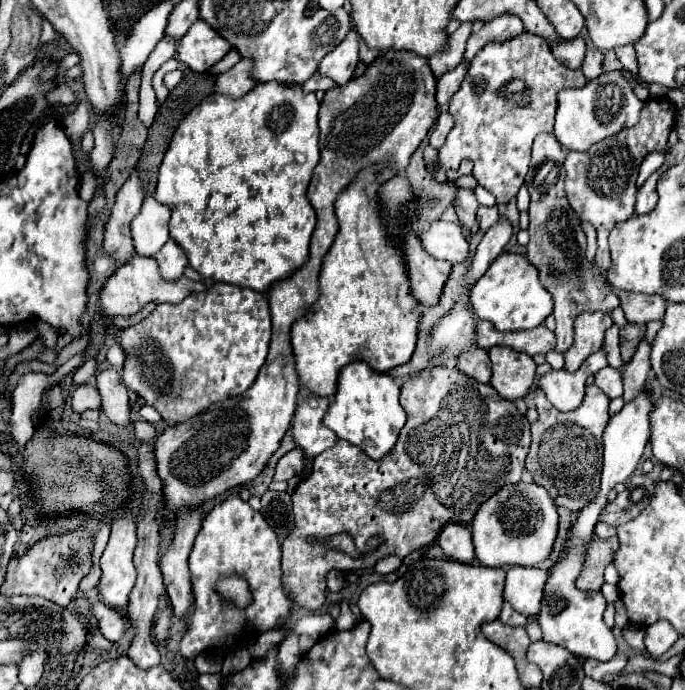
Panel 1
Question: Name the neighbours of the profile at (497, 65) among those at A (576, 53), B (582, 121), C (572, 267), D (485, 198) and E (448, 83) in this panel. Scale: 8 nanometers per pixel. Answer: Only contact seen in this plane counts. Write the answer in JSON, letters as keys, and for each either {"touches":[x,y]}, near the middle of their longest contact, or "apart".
{"A":{"touches":[562,63]},"B":{"touches":[556,101]},"C":{"touches":[531,153]},"D":{"touches":[489,191]},"E":{"touches":[458,86]}}

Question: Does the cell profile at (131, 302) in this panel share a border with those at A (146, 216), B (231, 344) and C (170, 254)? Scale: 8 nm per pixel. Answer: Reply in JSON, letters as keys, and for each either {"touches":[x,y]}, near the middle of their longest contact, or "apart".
{"A":{"touches":[144,255]},"B":{"touches":[184,298]},"C":{"touches":[161,275]}}

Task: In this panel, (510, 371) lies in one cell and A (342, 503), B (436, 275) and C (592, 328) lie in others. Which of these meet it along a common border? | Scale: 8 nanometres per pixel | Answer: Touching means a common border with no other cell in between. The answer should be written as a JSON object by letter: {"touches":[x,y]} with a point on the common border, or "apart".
{"A":{"touches":[499,393]},"B":"apart","C":"apart"}

